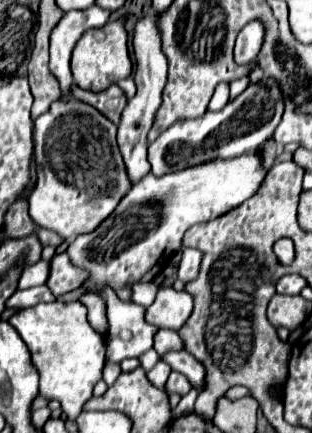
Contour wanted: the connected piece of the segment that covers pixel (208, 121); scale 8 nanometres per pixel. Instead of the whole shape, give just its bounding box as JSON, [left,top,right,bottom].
[149,78,283,176]

